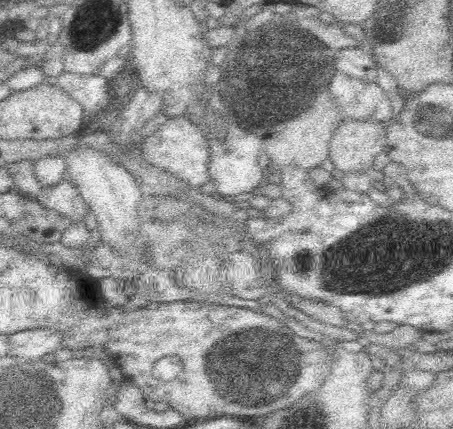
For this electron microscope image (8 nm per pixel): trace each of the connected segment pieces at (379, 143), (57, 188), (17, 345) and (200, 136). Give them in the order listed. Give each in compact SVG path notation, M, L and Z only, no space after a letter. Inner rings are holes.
M344 120L329 143L328 158L340 172L365 171L377 154L384 152L386 124L376 120Z
M61 180L58 184L43 188L36 199L45 208L58 212L73 221L73 224L85 222L89 207L72 181Z
M47 328L23 330L7 337L10 340L10 354L18 358L28 358L28 360L38 360L45 354L64 348L61 346L61 334Z
M162 118L164 124L140 145L141 155L146 163L164 169L196 189L203 184L210 184L209 166L211 145L198 124L182 118Z

